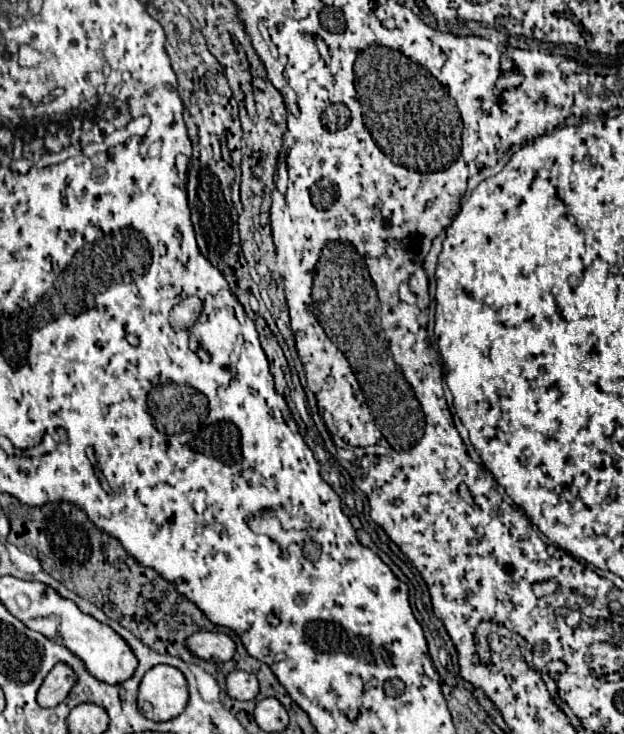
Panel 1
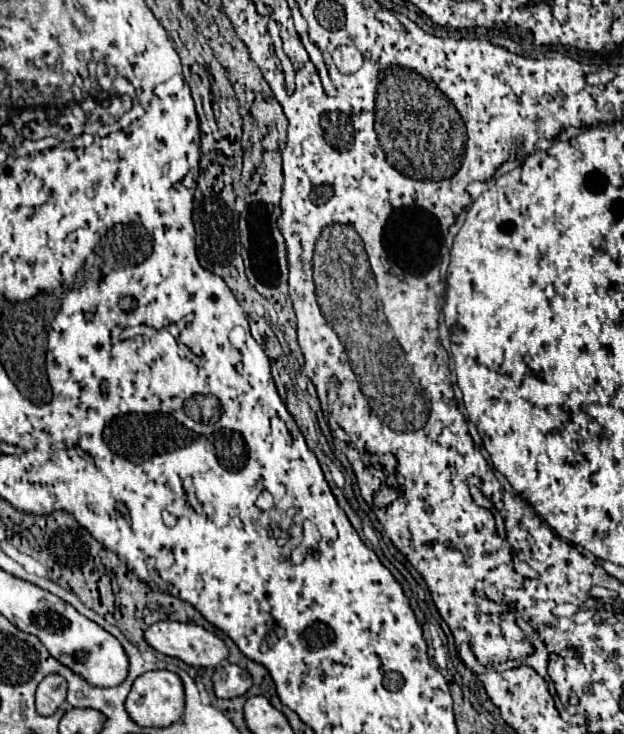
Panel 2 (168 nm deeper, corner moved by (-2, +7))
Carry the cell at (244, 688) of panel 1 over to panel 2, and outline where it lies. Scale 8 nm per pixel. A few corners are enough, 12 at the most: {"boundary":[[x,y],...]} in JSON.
{"boundary":[[232,663],[212,681],[220,699],[240,697],[252,687],[250,673]]}

